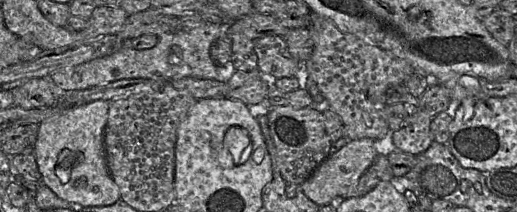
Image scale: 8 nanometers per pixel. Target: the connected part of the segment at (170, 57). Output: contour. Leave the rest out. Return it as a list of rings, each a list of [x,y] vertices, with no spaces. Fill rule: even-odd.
[[[204,23],[193,29],[180,29],[174,33],[160,35],[157,44],[144,50],[137,50],[128,45],[111,55],[93,59],[76,66],[61,68],[53,72],[50,79],[64,91],[85,90],[106,85],[124,79],[152,79],[169,82],[180,78],[211,79],[228,83],[236,71],[232,64],[225,67],[216,65],[210,55],[212,43],[223,35],[227,25]]]

